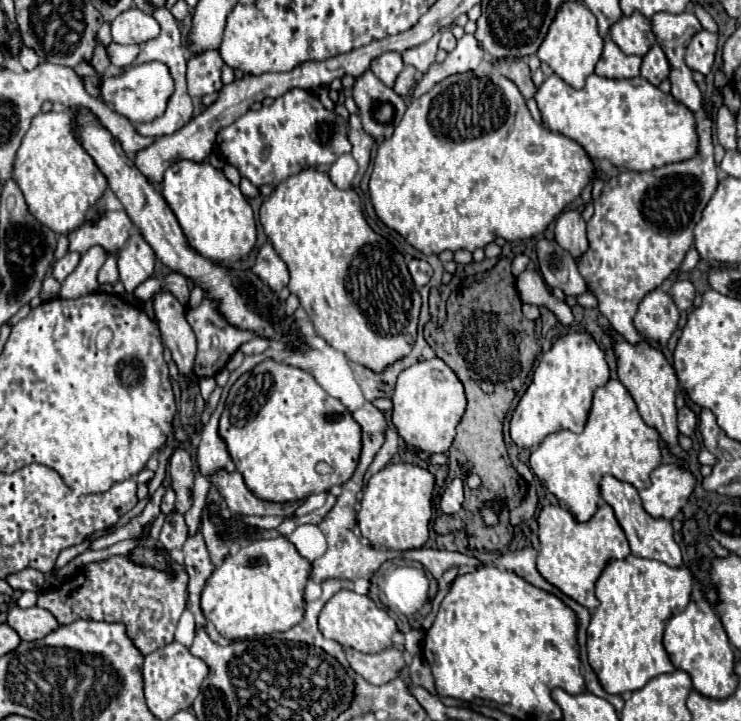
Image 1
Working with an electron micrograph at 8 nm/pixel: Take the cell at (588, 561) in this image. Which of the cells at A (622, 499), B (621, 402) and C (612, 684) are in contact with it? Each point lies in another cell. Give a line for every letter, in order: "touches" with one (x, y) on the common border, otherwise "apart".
A: touches (619, 524)
B: touches (573, 513)
C: touches (599, 576)

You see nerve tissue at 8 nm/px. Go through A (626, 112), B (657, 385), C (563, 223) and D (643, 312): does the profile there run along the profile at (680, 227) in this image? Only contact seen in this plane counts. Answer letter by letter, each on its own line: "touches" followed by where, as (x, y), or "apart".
A: touches (670, 162)
B: touches (625, 337)
C: touches (586, 242)
D: touches (637, 309)

